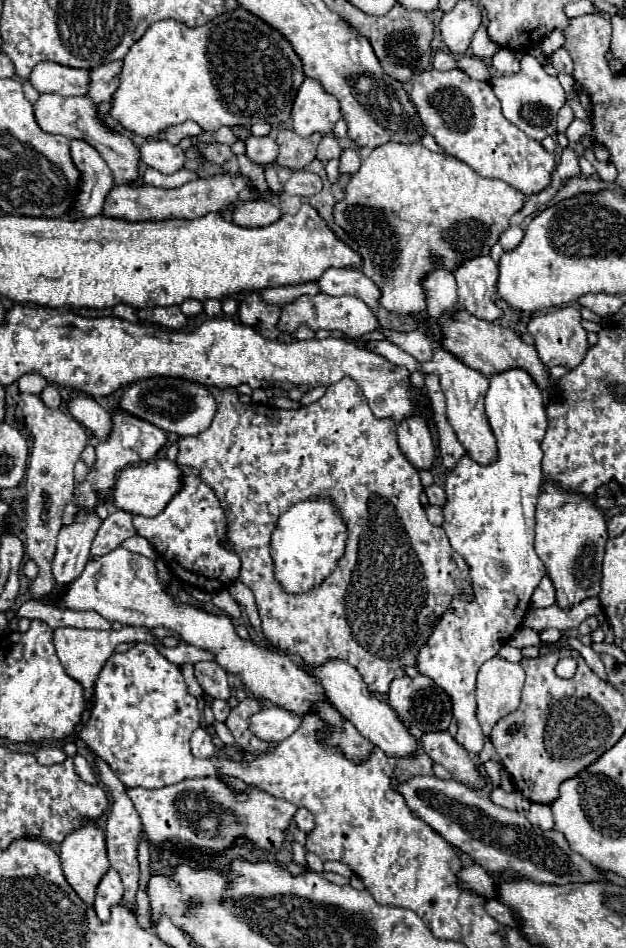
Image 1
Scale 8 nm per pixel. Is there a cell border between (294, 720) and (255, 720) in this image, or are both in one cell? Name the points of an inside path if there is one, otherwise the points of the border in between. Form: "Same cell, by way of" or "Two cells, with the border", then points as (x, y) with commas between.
Same cell, by way of (288, 721)

